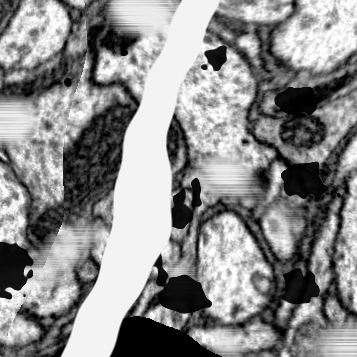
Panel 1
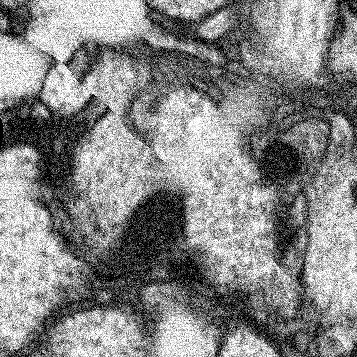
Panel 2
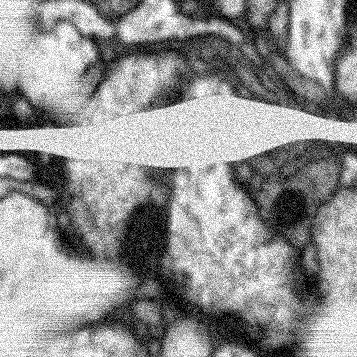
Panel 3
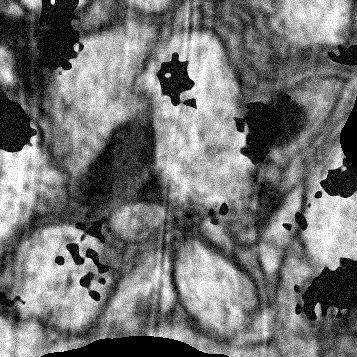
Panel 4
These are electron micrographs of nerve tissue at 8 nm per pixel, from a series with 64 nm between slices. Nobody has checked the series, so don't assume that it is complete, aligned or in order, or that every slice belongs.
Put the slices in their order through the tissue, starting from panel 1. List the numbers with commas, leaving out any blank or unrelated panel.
1, 4, 2, 3

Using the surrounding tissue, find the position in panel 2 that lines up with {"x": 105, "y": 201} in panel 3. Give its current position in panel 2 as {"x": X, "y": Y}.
{"x": 110, "y": 200}

